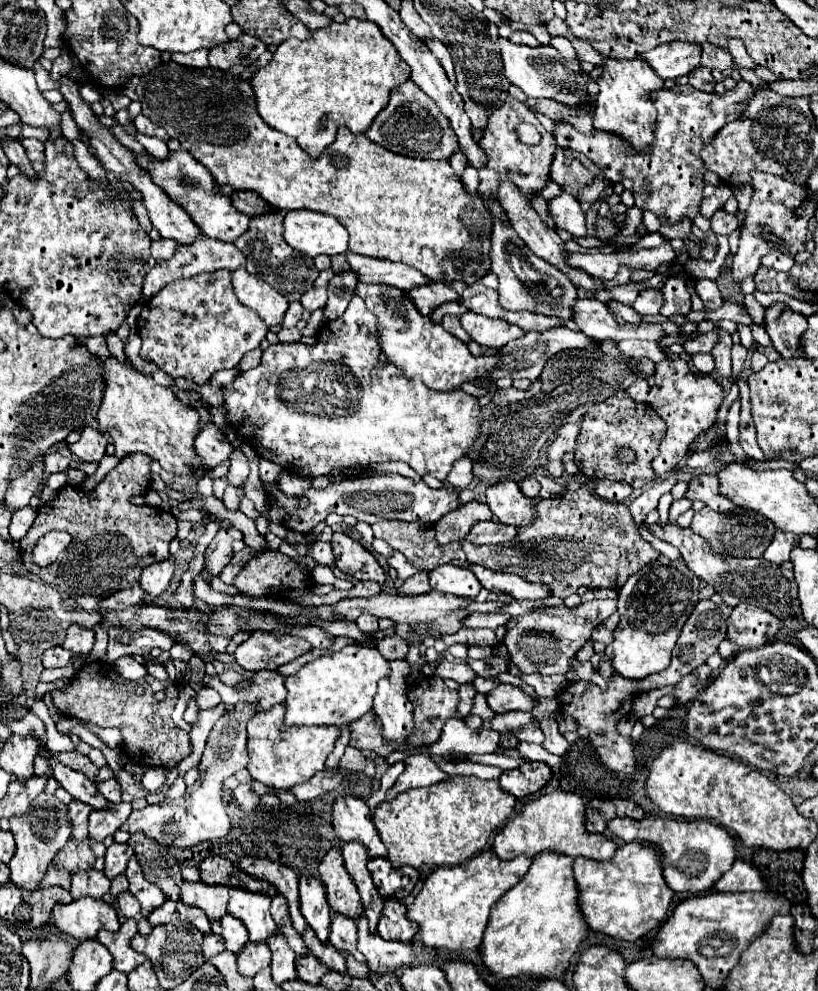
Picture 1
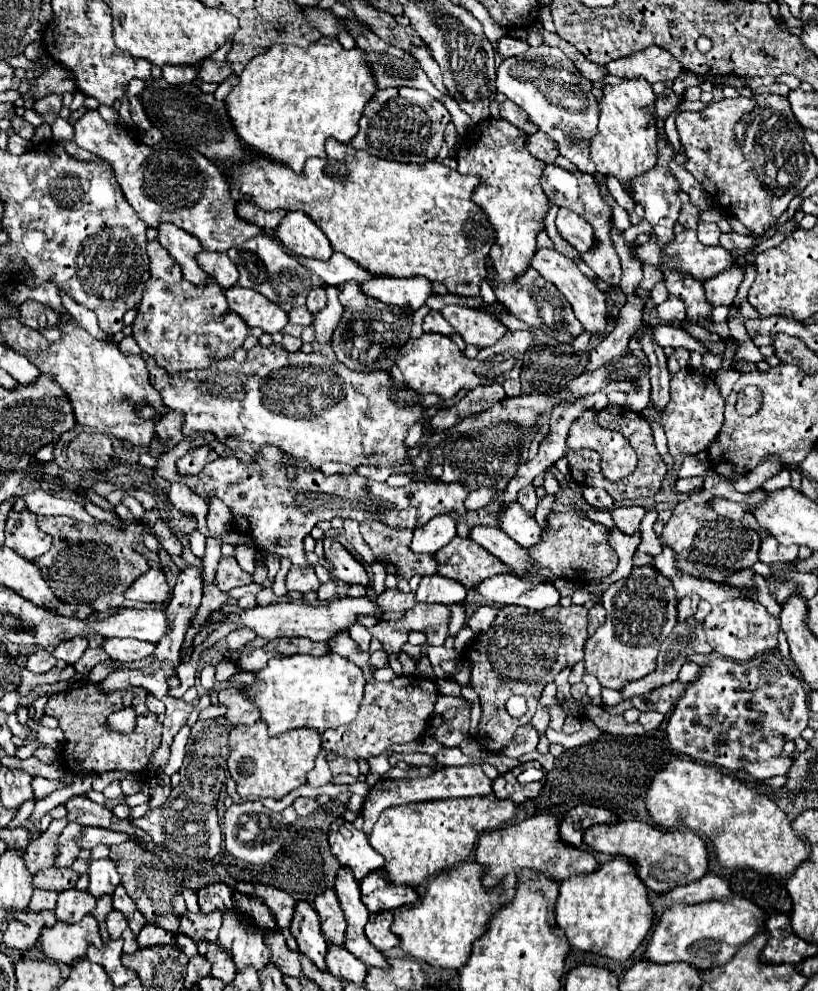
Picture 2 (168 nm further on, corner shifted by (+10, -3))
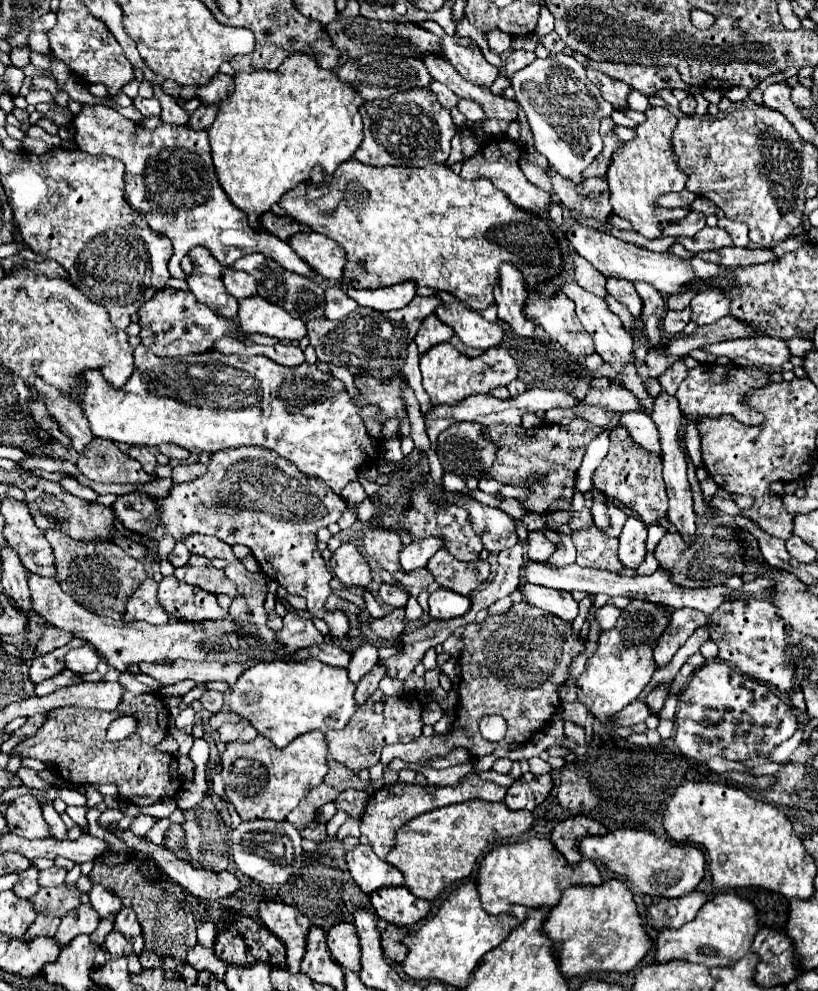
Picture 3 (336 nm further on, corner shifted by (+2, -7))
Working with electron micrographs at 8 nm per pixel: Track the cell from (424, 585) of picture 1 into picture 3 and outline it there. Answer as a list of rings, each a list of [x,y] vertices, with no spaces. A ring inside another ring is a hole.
[[[393,608],[381,620],[369,620],[371,630],[385,642],[401,642],[399,636],[405,630],[405,608]]]

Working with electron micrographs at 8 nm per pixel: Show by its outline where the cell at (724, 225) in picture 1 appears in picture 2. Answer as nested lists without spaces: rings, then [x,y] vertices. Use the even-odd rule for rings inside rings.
[[[699,222],[697,226],[697,236],[699,236],[699,242],[707,244],[707,246],[719,246],[719,236],[721,236],[721,230],[717,224],[713,222]]]

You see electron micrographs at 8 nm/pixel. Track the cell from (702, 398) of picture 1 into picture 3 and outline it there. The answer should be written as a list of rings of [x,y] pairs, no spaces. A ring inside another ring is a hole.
[[[733,362],[723,364],[723,366],[721,364],[711,364],[711,366],[701,364],[687,372],[687,378],[679,384],[675,398],[679,400],[679,406],[687,420],[697,418],[697,416],[731,414],[741,424],[755,426],[755,424],[763,424],[765,418],[763,418],[763,414],[749,410],[749,406],[747,406],[747,402],[743,402],[743,398],[747,398],[753,390],[759,390],[767,384],[769,384],[769,374],[757,366],[745,366],[745,364],[733,364]]]

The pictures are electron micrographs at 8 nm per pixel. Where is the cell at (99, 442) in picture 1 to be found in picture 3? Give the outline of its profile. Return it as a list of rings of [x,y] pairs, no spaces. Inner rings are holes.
[[[95,438],[85,454],[79,456],[77,468],[95,482],[113,482],[113,484],[147,484],[157,476],[143,472],[141,464],[129,458],[109,440]]]

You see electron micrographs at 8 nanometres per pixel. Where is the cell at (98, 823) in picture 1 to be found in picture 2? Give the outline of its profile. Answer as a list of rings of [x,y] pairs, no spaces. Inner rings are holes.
[[[67,824],[65,830],[59,836],[59,856],[55,860],[55,866],[71,866],[79,856],[79,836],[83,836],[81,824]]]

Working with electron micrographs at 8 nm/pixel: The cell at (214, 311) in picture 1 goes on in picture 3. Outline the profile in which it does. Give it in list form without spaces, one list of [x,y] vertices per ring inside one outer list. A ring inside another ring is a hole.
[[[165,288],[155,292],[155,296],[145,302],[139,310],[139,326],[141,326],[141,344],[155,352],[155,356],[187,356],[211,350],[217,338],[227,334],[237,336],[237,324],[219,316],[209,306],[201,304],[191,296],[191,292],[179,292],[173,288]]]

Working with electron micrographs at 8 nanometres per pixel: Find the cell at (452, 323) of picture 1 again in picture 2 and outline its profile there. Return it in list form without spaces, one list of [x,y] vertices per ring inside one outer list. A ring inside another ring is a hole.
[[[431,310],[425,316],[423,332],[437,332],[437,334],[443,334],[443,336],[453,336],[455,334],[455,330],[451,328],[451,324],[441,316],[441,312],[435,312],[435,310]]]

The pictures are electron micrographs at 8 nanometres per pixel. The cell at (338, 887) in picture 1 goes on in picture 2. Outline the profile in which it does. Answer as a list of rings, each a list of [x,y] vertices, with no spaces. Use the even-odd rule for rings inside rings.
[[[329,888],[327,892],[323,892],[315,898],[315,910],[321,918],[321,930],[323,930],[325,938],[335,944],[343,944],[345,916],[343,916],[343,910],[339,906],[339,900],[337,900],[333,888]]]

